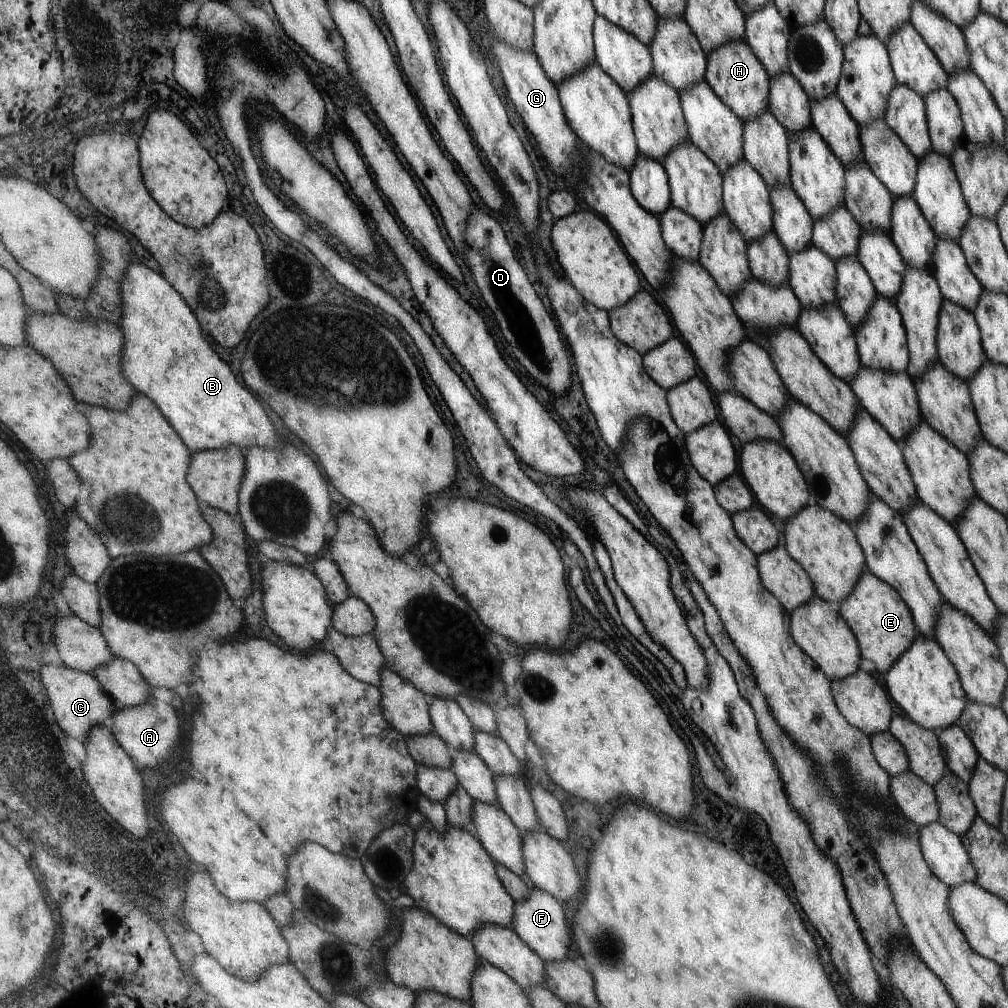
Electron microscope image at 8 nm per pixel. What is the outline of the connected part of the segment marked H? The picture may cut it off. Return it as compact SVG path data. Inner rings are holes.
M730 41L707 53L706 81L741 119L754 121L769 109L771 76L754 51L744 41Z

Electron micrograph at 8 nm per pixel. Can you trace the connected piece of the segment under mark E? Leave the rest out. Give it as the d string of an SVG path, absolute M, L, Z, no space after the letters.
M868 569L864 570L852 594L841 602L840 610L844 620L848 621L849 626L855 631L864 658L874 662L879 675L886 674L887 670L892 669L899 658L916 642L911 607L904 602L895 587L890 586Z

